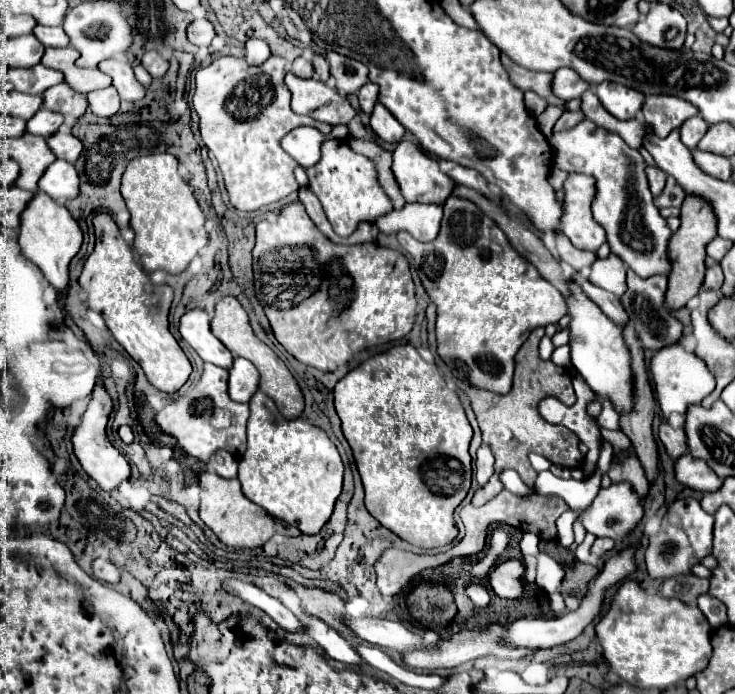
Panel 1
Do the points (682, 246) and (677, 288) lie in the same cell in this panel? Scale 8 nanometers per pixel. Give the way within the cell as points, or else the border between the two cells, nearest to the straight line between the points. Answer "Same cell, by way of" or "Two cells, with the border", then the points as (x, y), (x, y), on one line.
Same cell, by way of (690, 268)

